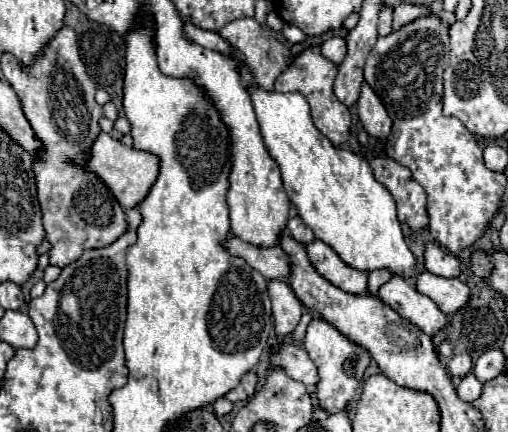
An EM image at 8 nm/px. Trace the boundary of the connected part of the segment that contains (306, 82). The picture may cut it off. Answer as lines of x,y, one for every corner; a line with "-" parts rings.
310,46
300,56
296,56
294,62
276,78
276,90
282,92
282,94
284,92
302,92
306,96
308,104
310,104
312,120
314,120
314,124
318,124
318,130
334,146
340,146
342,142
346,142
346,138
350,134
350,112
332,92
332,84
334,84
336,72
338,72
338,66
332,64
330,60
326,60
320,54
318,46

